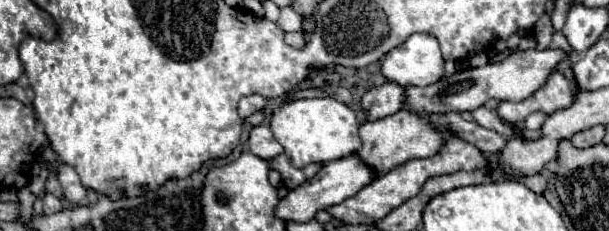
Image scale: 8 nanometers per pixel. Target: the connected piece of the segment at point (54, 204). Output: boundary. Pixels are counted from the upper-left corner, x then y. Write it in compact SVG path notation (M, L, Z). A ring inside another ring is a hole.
M46 193L42 201L44 201L44 213L46 213L46 215L54 215L54 213L62 211L62 203L60 203L60 199L56 199L52 193Z

